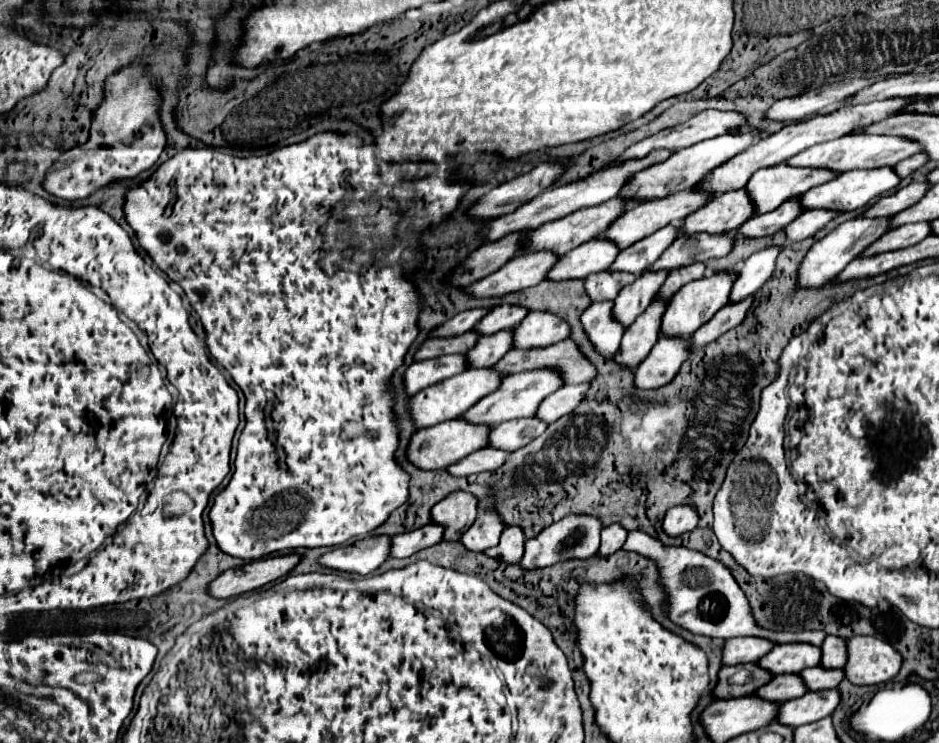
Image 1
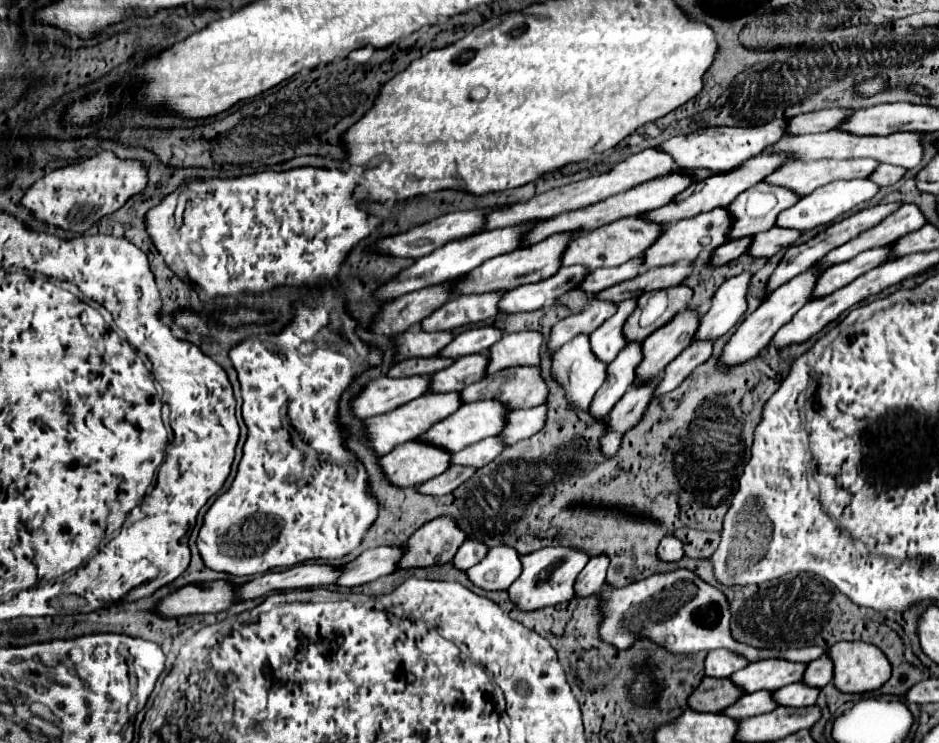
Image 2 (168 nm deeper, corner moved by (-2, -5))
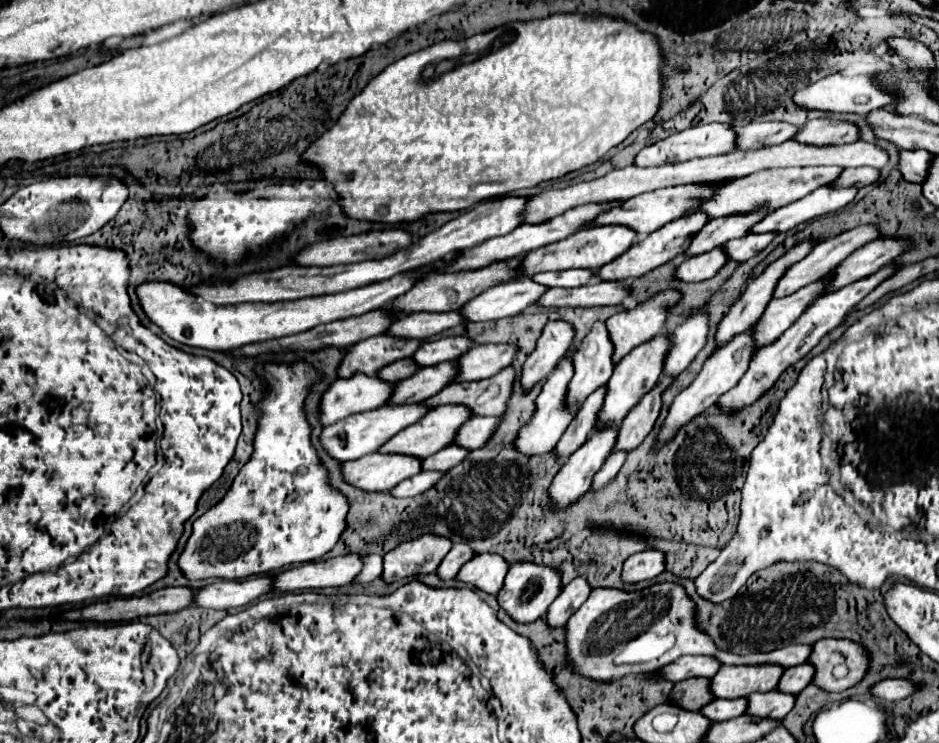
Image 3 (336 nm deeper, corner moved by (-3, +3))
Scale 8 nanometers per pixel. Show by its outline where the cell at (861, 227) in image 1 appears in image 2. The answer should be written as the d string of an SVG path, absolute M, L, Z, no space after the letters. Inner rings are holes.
M809 267L805 273L799 273L797 277L793 277L791 281L787 281L785 285L781 285L779 289L775 289L761 305L755 313L751 313L739 327L737 331L733 333L733 337L729 339L729 343L725 345L723 349L723 355L721 355L721 363L723 365L737 365L737 363L743 363L751 357L755 357L763 347L767 347L773 339L773 335L785 325L791 321L791 317L813 297L813 289L819 281L823 273L819 271L819 267Z

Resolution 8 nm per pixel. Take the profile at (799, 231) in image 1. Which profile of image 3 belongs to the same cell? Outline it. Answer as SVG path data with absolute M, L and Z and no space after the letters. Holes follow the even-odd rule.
M762 233L762 235L744 235L740 239L732 239L724 245L724 253L728 259L732 261L746 261L748 257L760 253L772 239L776 237L776 233Z

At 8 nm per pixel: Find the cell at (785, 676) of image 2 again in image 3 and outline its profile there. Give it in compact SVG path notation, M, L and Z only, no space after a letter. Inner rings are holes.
M740 665L740 667L720 667L710 679L710 691L716 699L738 699L748 697L748 693L772 691L776 681L780 681L784 669L780 665Z

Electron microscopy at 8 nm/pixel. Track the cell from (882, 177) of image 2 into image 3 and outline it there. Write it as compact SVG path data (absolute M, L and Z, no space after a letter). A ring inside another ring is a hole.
M856 167L856 169L844 169L830 185L836 187L866 187L878 179L878 169L868 167Z

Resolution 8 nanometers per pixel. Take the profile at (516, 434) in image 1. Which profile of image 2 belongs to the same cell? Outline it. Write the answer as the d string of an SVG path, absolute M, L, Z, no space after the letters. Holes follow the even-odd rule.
M487 437L475 445L469 445L453 455L453 463L459 465L477 465L483 467L497 459L509 445L503 441L503 437Z

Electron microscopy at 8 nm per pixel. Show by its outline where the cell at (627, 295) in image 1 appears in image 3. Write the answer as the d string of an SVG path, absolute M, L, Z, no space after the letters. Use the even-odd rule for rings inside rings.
M596 323L574 353L574 375L572 375L572 379L568 383L568 391L566 391L568 405L576 405L580 409L582 403L588 399L588 395L592 395L596 389L600 389L608 383L612 371L614 371L612 343L608 341L608 331L604 329L604 323Z

